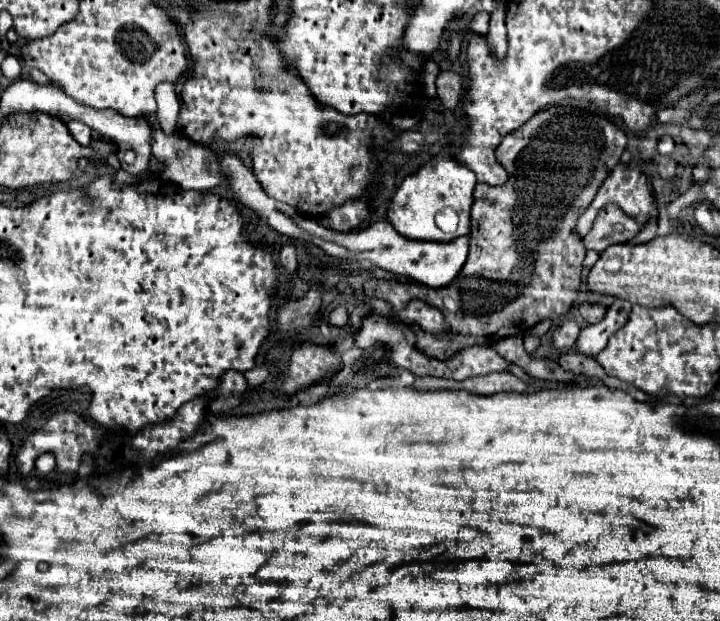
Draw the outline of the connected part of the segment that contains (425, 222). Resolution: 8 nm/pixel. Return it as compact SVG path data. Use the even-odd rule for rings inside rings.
M442 146L440 152L430 158L430 162L404 178L390 202L388 220L402 236L428 242L450 242L470 232L470 206L474 186L474 172L458 162L450 154L448 146Z

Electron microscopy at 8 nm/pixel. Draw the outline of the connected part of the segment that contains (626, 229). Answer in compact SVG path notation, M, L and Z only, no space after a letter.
M608 204L600 210L592 230L584 236L584 246L602 252L612 244L622 244L634 238L640 230L642 228L636 226L636 222L632 222L624 210L620 210L616 204Z

